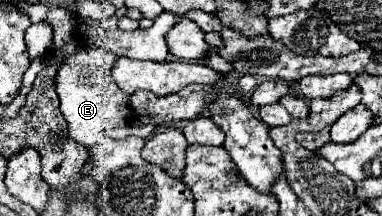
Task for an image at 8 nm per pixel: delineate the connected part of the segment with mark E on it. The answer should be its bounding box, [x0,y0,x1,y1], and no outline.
[56,45,154,147]

